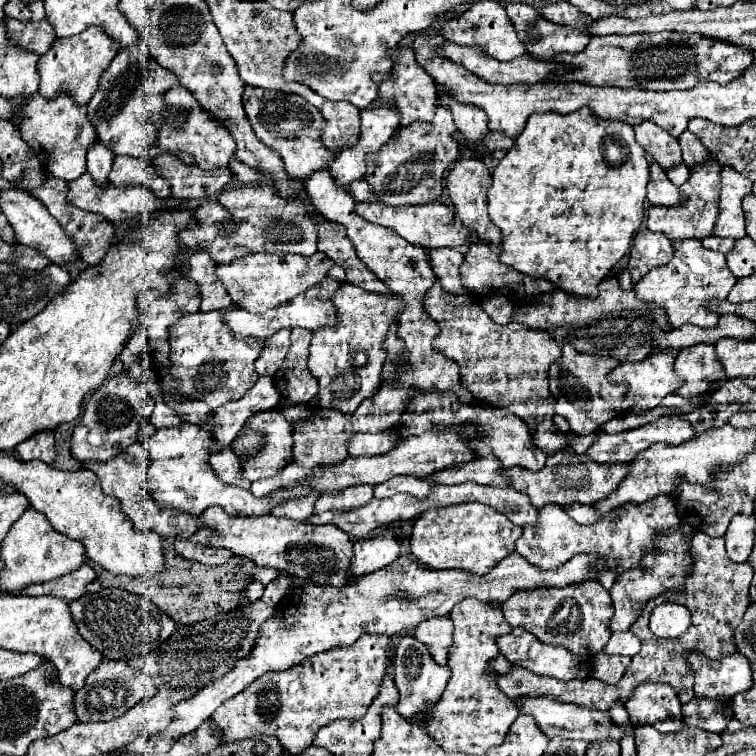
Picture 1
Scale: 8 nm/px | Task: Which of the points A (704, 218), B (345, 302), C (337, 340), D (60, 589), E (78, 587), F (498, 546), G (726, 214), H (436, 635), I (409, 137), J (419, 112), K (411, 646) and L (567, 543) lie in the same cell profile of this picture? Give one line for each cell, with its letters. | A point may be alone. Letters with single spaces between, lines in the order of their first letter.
A
B C
D E
F
G
H
I
J
K
L

